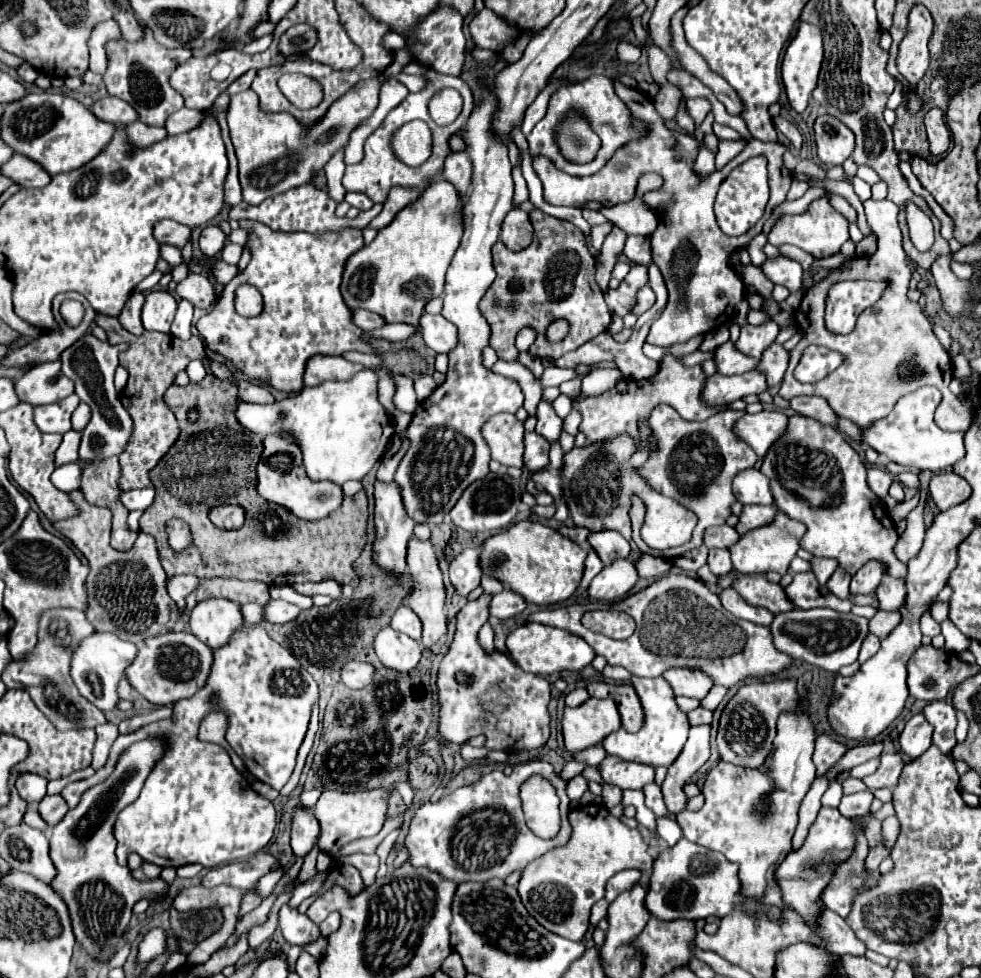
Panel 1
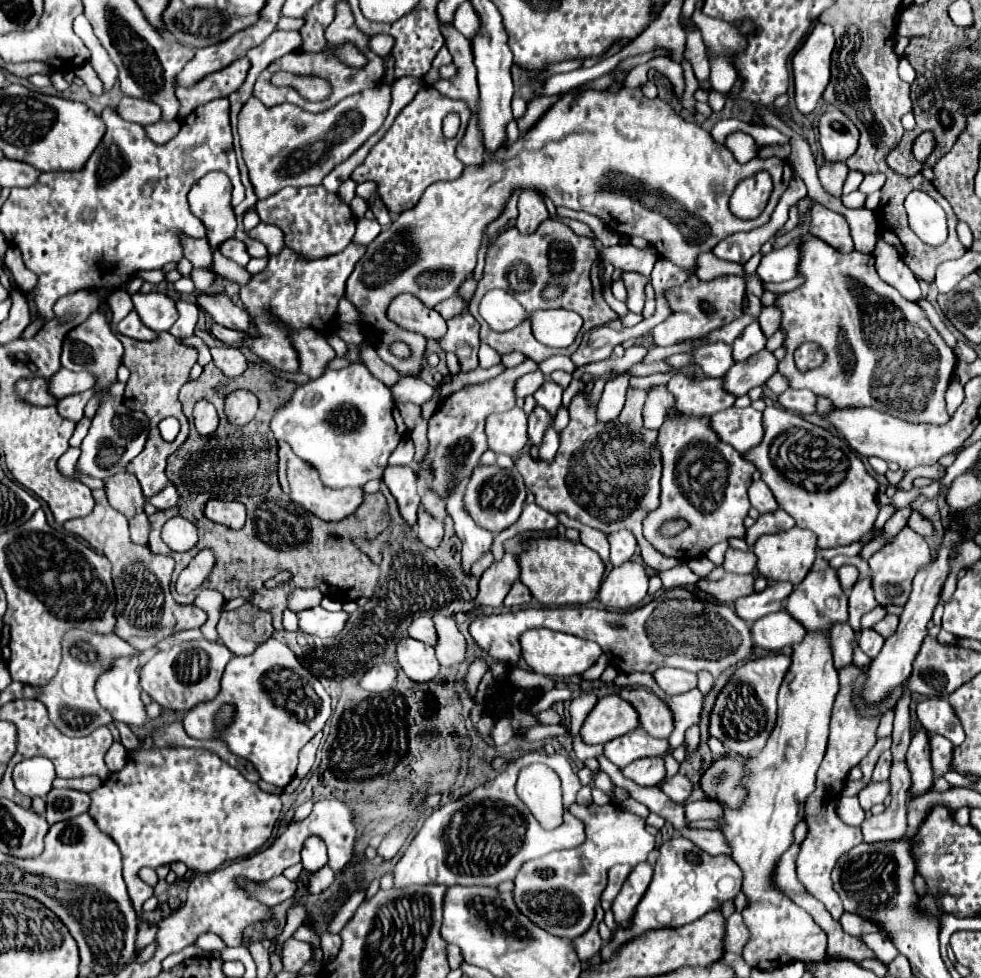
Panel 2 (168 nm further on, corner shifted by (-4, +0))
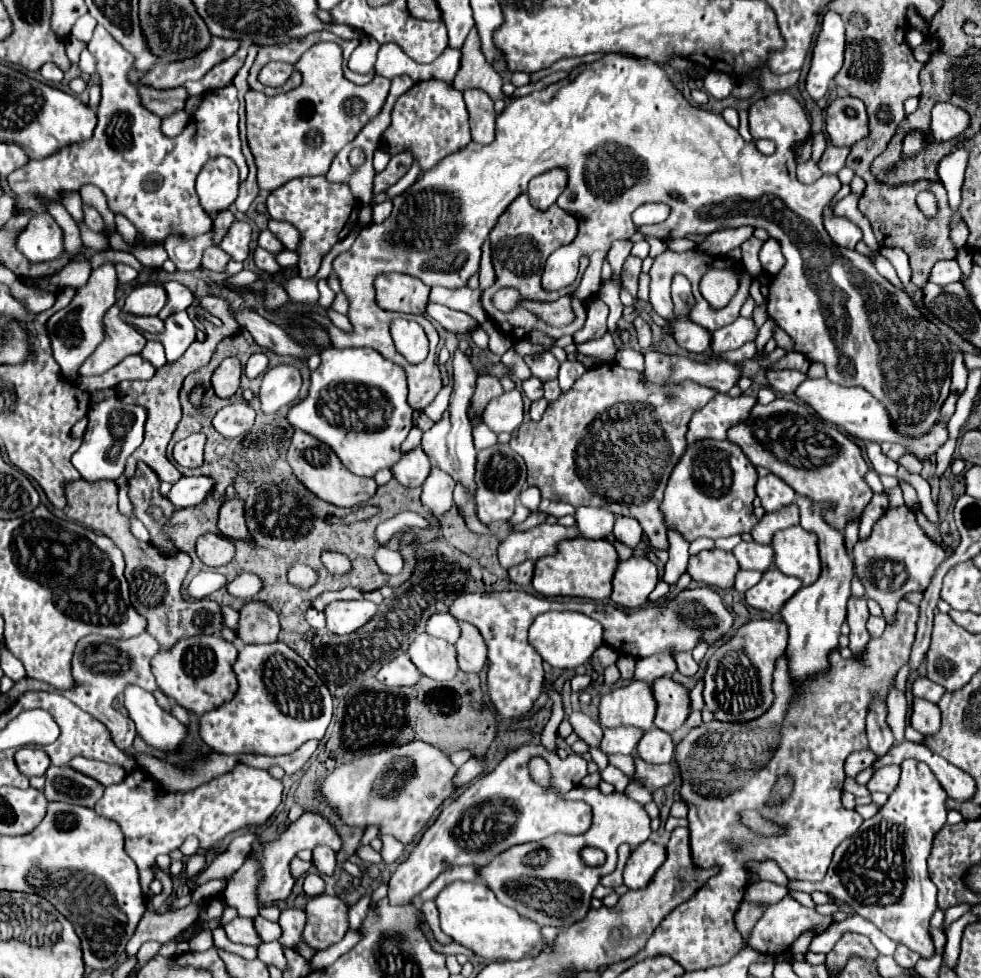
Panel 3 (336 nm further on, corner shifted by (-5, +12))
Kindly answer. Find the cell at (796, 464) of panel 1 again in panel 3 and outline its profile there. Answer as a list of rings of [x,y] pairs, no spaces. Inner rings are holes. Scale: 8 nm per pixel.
[[[776,398],[766,406],[756,404],[746,422],[740,422],[728,430],[728,440],[738,444],[744,450],[744,454],[750,458],[750,462],[754,462],[754,466],[768,468],[772,474],[776,474],[786,484],[790,484],[796,494],[810,496],[812,500],[836,502],[836,510],[826,510],[824,516],[838,530],[846,526],[846,520],[854,520],[854,516],[860,516],[872,498],[872,490],[864,482],[864,474],[868,472],[868,466],[862,458],[860,448],[846,434],[842,434],[834,424],[826,424],[804,402],[798,402],[792,398]]]

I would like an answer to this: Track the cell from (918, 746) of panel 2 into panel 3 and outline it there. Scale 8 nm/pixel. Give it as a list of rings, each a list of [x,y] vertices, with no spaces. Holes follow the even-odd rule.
[[[904,760],[898,786],[876,816],[864,820],[862,826],[836,848],[824,880],[818,884],[790,882],[788,888],[826,892],[876,924],[888,938],[912,948],[920,956],[932,956],[934,944],[928,928],[936,910],[936,886],[928,876],[926,860],[934,834],[946,824],[950,810],[946,800],[946,792],[942,792],[942,786],[926,764]]]

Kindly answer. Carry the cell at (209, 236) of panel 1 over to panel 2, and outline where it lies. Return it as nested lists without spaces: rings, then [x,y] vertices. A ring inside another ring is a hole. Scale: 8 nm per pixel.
[[[205,174],[189,192],[189,206],[205,224],[211,248],[219,248],[225,240],[233,238],[237,222],[231,208],[231,184],[225,174]]]

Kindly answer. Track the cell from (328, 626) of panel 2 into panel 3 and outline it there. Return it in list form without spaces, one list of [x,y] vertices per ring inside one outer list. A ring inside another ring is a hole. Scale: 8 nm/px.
[[[350,600],[350,602],[332,602],[326,608],[328,630],[336,634],[352,634],[376,616],[378,606],[368,600]]]

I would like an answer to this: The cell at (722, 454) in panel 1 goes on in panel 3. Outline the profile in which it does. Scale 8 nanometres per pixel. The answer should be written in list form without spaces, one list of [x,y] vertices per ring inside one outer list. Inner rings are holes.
[[[704,440],[688,446],[664,492],[662,512],[666,514],[668,528],[678,528],[688,542],[694,542],[700,536],[716,540],[750,532],[754,524],[758,524],[752,506],[756,498],[756,480],[756,468],[736,444],[730,444],[728,440]]]

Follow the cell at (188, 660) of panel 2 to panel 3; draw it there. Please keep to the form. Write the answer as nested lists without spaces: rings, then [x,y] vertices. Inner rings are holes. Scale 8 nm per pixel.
[[[202,634],[180,640],[170,650],[160,650],[158,656],[154,656],[152,660],[152,672],[156,676],[160,690],[166,696],[170,696],[170,700],[194,712],[196,716],[202,716],[204,712],[210,712],[226,704],[226,700],[234,698],[238,690],[238,680],[232,670],[236,656],[238,654],[232,642],[226,642],[216,634],[212,636]]]

